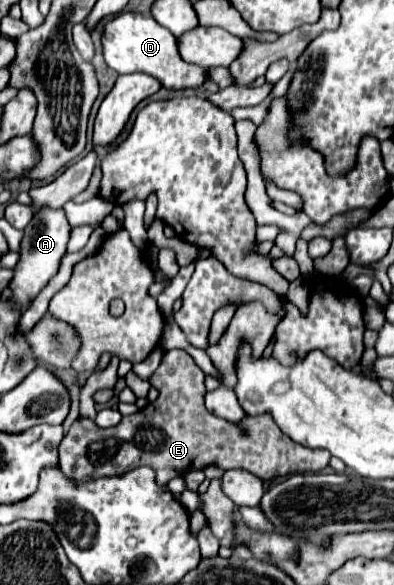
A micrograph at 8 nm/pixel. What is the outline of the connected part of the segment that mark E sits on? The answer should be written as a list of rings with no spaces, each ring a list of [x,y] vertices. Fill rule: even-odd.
[[[180,348],[166,350],[162,356],[162,364],[152,374],[150,384],[160,390],[160,396],[150,402],[146,408],[138,410],[132,416],[124,416],[120,426],[114,428],[100,428],[90,418],[78,418],[68,434],[64,436],[60,444],[60,470],[66,478],[74,482],[92,482],[96,478],[106,476],[118,476],[128,470],[134,470],[138,466],[150,466],[156,472],[156,482],[160,486],[166,486],[172,478],[184,476],[192,470],[204,470],[208,466],[220,466],[222,470],[230,468],[246,468],[260,476],[262,480],[274,478],[274,476],[288,476],[288,474],[306,474],[306,472],[322,472],[328,462],[330,454],[328,450],[312,450],[306,448],[292,438],[288,438],[280,428],[272,422],[268,414],[264,416],[246,416],[240,422],[228,422],[224,418],[218,418],[210,414],[204,406],[204,372],[196,366],[196,362]]]

